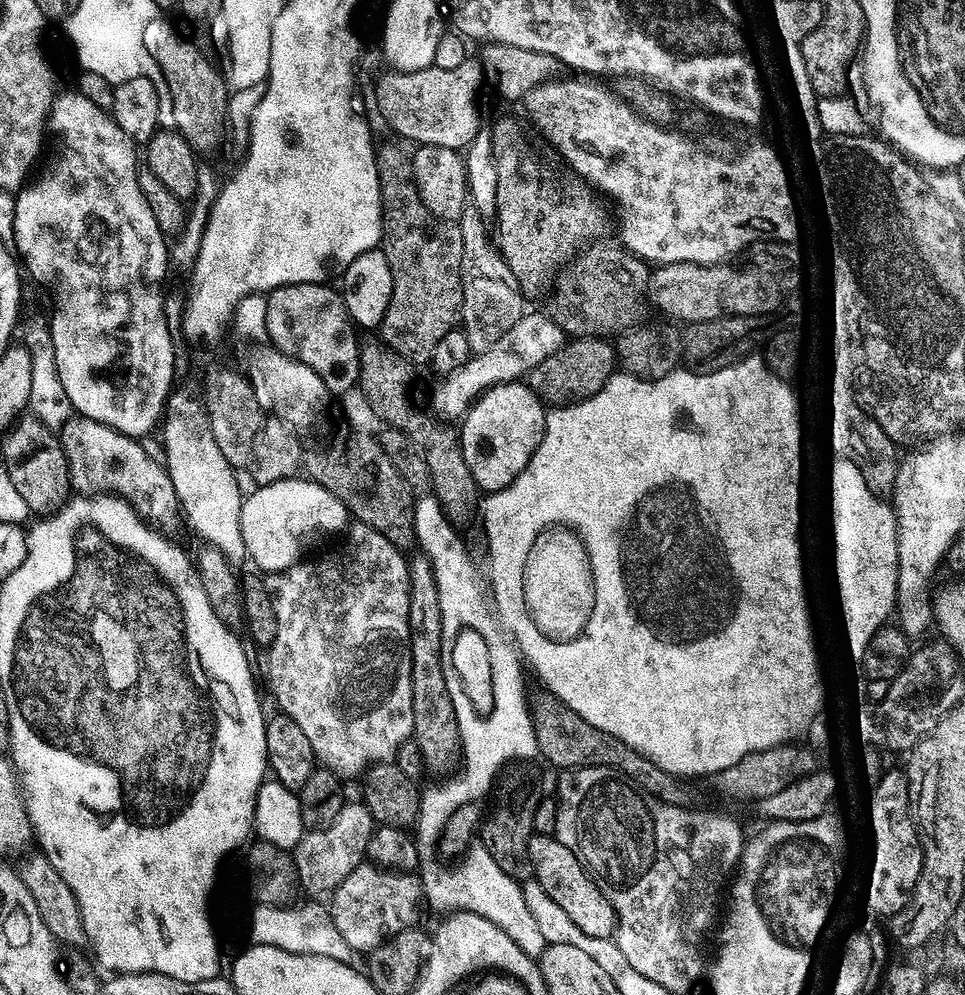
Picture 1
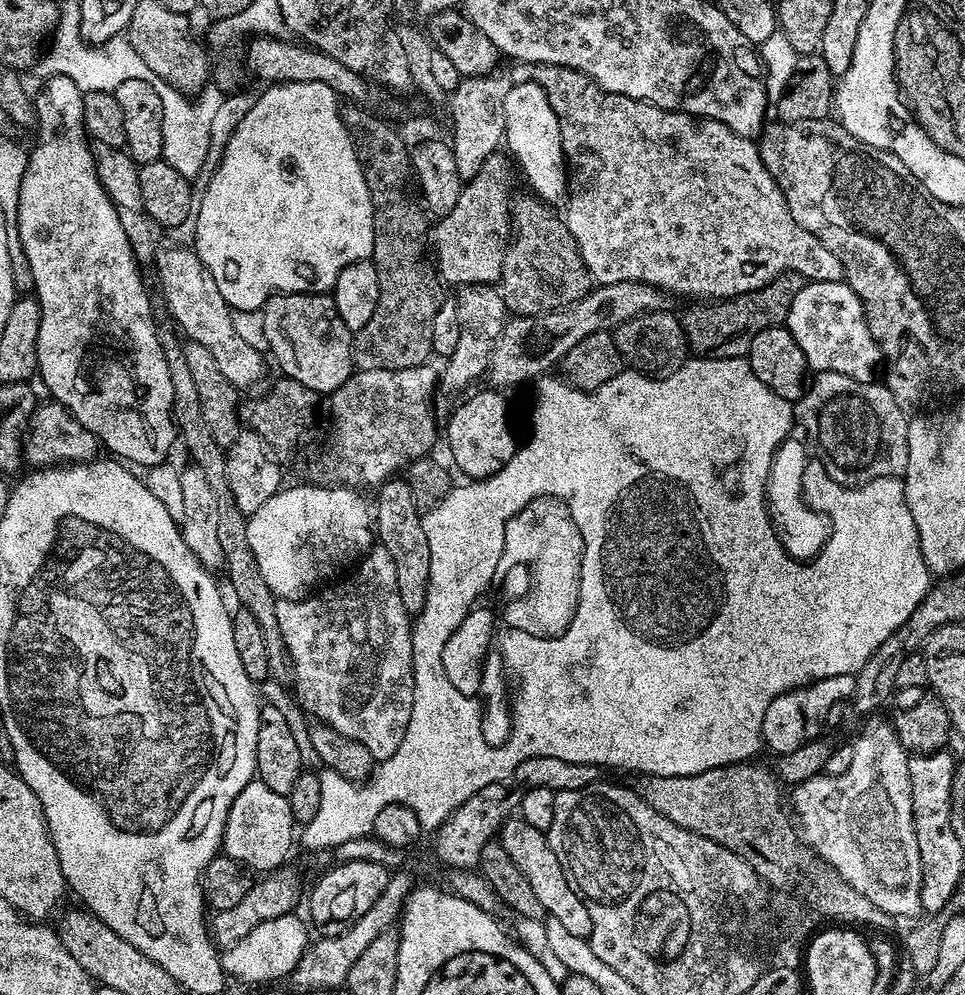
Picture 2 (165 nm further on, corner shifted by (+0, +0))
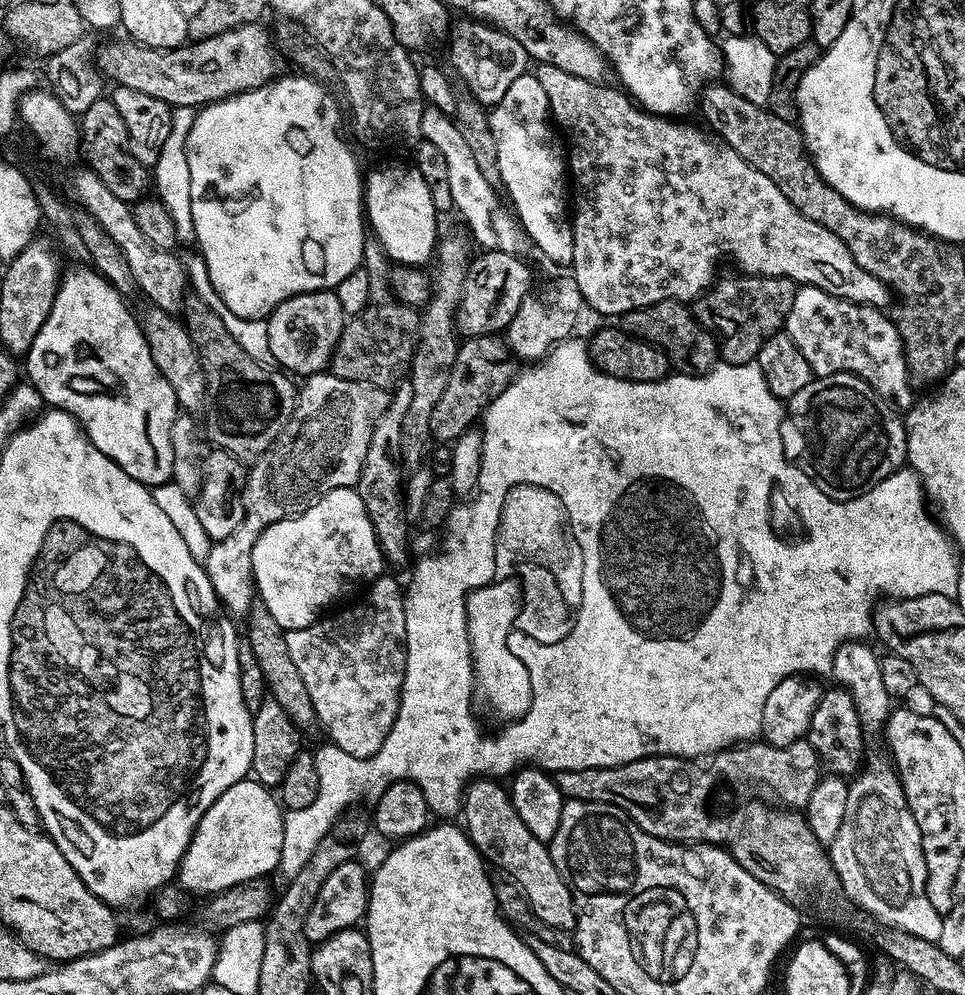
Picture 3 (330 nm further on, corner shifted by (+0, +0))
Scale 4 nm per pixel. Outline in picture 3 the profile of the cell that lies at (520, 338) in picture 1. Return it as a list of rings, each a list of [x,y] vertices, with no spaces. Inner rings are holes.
[[[331,371],[315,372],[313,376],[303,377],[301,388],[296,392],[296,405],[290,418],[280,431],[280,436],[268,448],[255,457],[256,465],[247,469],[248,481],[244,483],[244,521],[234,534],[215,541],[208,558],[203,562],[204,571],[214,586],[216,599],[223,611],[233,617],[247,617],[254,605],[254,581],[252,578],[252,555],[254,542],[274,522],[282,522],[299,512],[305,512],[315,500],[330,490],[356,488],[360,482],[360,471],[366,462],[366,450],[370,450],[370,438],[376,425],[376,419],[386,410],[390,399],[383,387],[362,382],[350,382],[338,378]]]

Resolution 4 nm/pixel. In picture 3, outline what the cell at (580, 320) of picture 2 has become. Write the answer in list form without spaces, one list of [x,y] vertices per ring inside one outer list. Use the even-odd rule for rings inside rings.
[[[499,335],[473,336],[465,339],[457,347],[456,361],[452,367],[450,378],[446,382],[446,390],[434,406],[434,414],[430,414],[430,430],[433,441],[441,440],[445,446],[451,445],[464,432],[473,427],[472,424],[481,419],[492,397],[508,385],[514,378],[514,371],[504,361],[506,344]]]

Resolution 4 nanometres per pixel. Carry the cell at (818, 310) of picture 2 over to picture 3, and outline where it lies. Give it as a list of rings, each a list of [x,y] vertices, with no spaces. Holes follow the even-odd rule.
[[[837,296],[816,299],[820,300],[797,298],[794,306],[790,306],[786,325],[787,334],[809,363],[811,375],[817,377],[849,372],[851,376],[862,378],[893,408],[911,408],[914,395],[908,371],[909,357],[902,346],[895,319],[879,308],[855,304]]]

